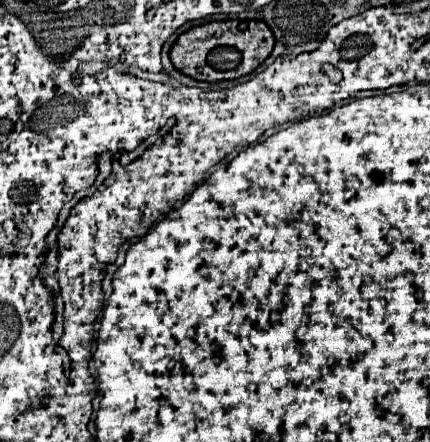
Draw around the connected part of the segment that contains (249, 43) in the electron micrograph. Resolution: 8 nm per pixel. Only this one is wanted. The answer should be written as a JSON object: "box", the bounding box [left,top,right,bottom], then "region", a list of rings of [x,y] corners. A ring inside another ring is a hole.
{"box":[170,20,274,82],"region":[[[222,20],[222,22],[208,22],[208,24],[200,24],[190,28],[188,32],[180,34],[176,44],[170,50],[170,58],[172,64],[176,66],[176,70],[180,70],[182,74],[194,78],[194,80],[204,80],[204,82],[218,82],[218,80],[236,80],[240,76],[250,74],[252,70],[256,70],[272,52],[274,48],[274,34],[272,30],[262,22],[262,20]],[[216,46],[234,46],[242,52],[242,60],[234,70],[228,72],[220,72],[214,70],[212,66],[208,66],[206,56],[212,48]]]}

